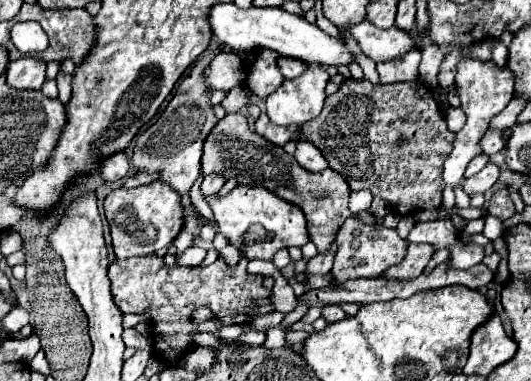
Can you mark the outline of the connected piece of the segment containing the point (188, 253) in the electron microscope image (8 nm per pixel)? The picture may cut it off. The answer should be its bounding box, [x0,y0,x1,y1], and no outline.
[178,247,206,267]

